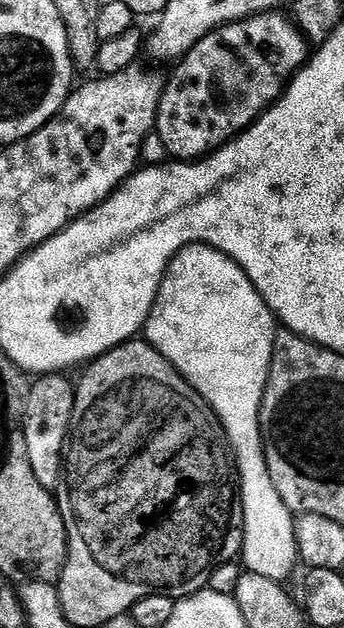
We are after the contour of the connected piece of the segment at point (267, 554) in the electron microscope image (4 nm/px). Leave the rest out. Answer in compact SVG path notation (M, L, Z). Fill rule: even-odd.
M208 243L184 245L173 256L165 268L165 277L161 280L157 298L143 330L144 340L155 346L207 399L229 436L229 446L233 448L237 463L239 529L241 521L241 529L245 532L241 537L241 545L245 548L244 564L252 572L285 579L299 565L297 527L294 514L289 514L285 506L288 505L286 498L282 497L277 484L271 479L265 458L265 440L261 438L261 404L273 362L274 336L275 314L261 298L253 280L245 274L238 261Z

